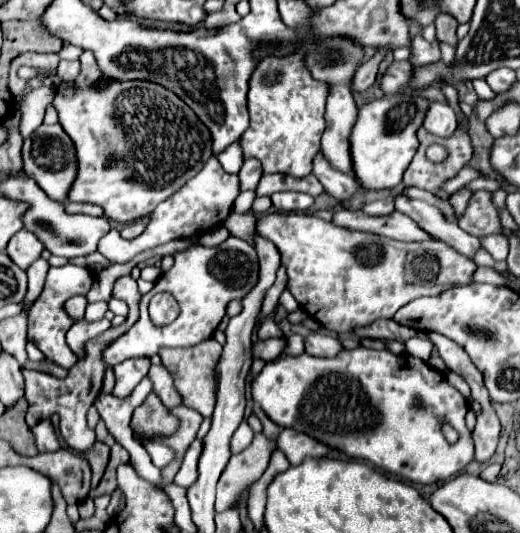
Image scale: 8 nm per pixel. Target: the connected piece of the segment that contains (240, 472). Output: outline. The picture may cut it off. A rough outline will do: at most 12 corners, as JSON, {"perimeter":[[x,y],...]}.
{"perimeter":[[255,434],[217,482],[215,512],[231,510],[269,464],[275,440]]}

